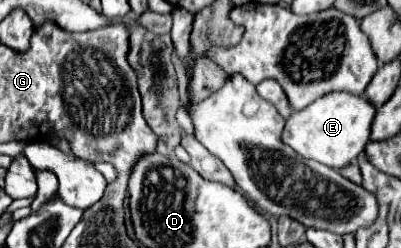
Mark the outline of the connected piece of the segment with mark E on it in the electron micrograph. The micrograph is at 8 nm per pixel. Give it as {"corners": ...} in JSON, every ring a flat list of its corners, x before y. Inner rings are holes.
{"corners":[[331,93,323,95,305,109,293,113,283,129,283,143,289,145,303,159,319,161,331,169,347,167,367,145,371,133,371,121,375,117,375,107,365,97,351,93]]}

